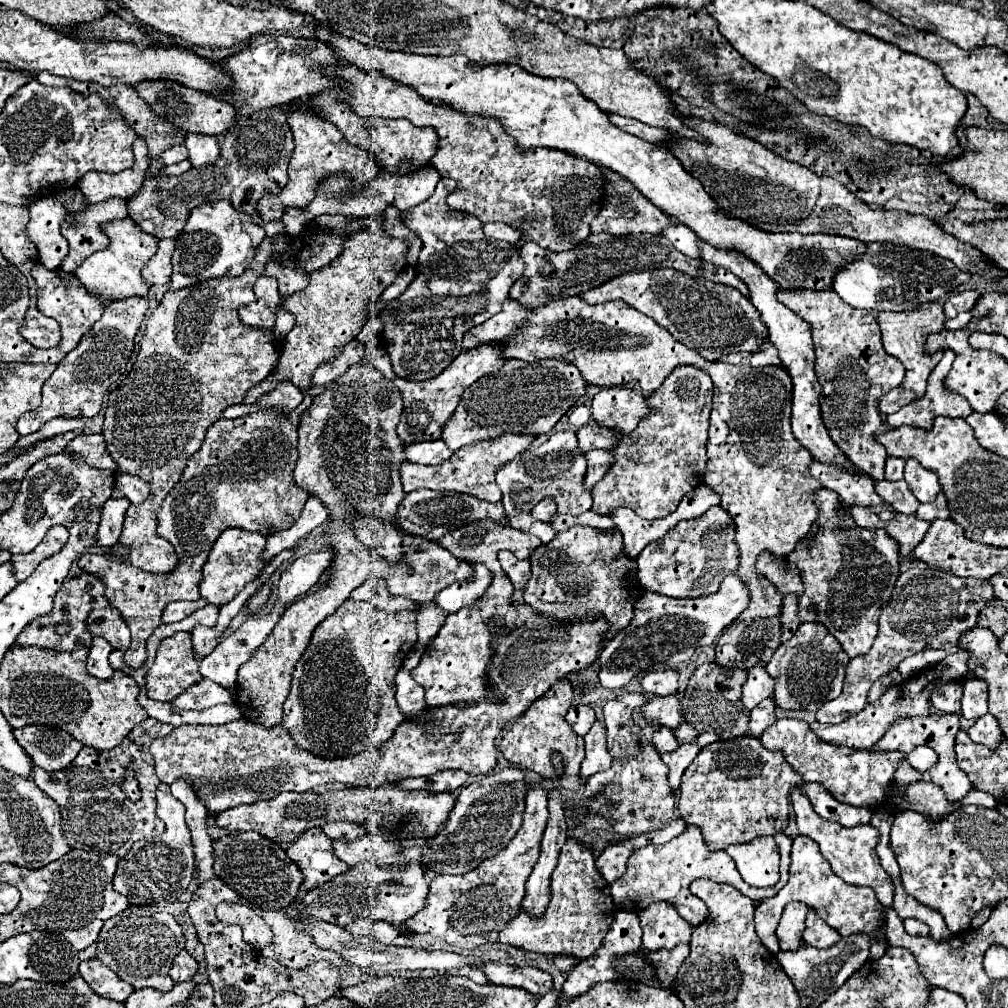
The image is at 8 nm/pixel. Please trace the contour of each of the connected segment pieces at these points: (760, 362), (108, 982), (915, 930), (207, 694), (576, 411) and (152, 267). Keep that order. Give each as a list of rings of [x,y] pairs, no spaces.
[[[765,343],[765,351],[759,351],[757,355],[751,355],[751,367],[767,367],[767,365],[781,365],[781,359],[777,355],[777,349],[771,343]]]
[[[95,957],[81,961],[79,965],[79,975],[89,983],[93,993],[125,1003],[125,999],[133,993],[133,987],[125,981],[121,981],[109,967],[99,963]]]
[[[905,919],[905,931],[909,935],[923,935],[929,937],[929,927],[917,919]]]
[[[201,679],[193,687],[187,687],[187,691],[177,695],[177,699],[173,699],[171,707],[175,711],[183,711],[183,709],[185,711],[189,711],[189,709],[203,711],[203,709],[209,709],[219,703],[233,703],[231,691],[223,689],[221,685],[217,685],[209,679]]]
[[[577,405],[577,407],[573,407],[573,409],[569,411],[569,421],[571,421],[571,425],[573,425],[575,429],[583,427],[583,425],[589,421],[589,417],[591,417],[591,411],[589,411],[589,407],[585,407],[585,405]]]
[[[161,239],[159,241],[159,251],[155,257],[143,267],[143,275],[147,283],[153,285],[165,285],[171,279],[171,253],[173,253],[173,239]]]

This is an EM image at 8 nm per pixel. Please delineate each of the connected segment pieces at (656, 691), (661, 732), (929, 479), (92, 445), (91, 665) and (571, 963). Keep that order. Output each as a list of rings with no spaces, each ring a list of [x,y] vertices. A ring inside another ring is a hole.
[[[669,667],[663,671],[653,671],[647,673],[641,679],[641,693],[653,697],[653,695],[671,695],[673,691],[677,691],[677,669]]]
[[[659,727],[659,729],[655,731],[653,743],[655,743],[655,749],[657,749],[659,753],[669,753],[669,751],[675,751],[675,749],[679,747],[673,731],[669,731],[669,729],[665,729],[665,727]]]
[[[909,459],[905,465],[905,481],[919,502],[932,502],[941,491],[937,475],[925,471],[921,465],[915,463],[915,459]]]
[[[79,435],[77,439],[73,439],[67,447],[65,453],[77,453],[83,457],[83,461],[95,469],[107,469],[107,471],[115,471],[117,465],[113,463],[113,459],[109,459],[109,453],[105,451],[105,441],[103,435]]]
[[[95,639],[93,647],[87,657],[87,671],[91,675],[97,675],[99,679],[111,679],[113,677],[113,667],[107,661],[107,655],[111,653],[111,647],[105,639]]]
[[[555,955],[553,957],[553,963],[555,963],[555,967],[559,969],[559,971],[563,971],[563,973],[567,973],[567,971],[571,971],[577,963],[579,963],[581,959],[577,959],[577,957],[571,957],[571,955]]]

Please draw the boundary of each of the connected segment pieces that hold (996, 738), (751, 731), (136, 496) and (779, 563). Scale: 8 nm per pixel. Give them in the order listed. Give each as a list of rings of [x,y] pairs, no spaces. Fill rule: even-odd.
[[[987,713],[973,723],[973,727],[969,729],[969,739],[995,751],[1001,743],[1001,729],[997,727],[997,721]]]
[[[773,699],[761,701],[761,703],[749,713],[749,729],[747,729],[747,735],[751,735],[751,737],[761,737],[763,731],[765,731],[767,727],[771,727],[775,721],[777,721],[777,717],[775,717],[775,703],[773,703]]]
[[[119,475],[117,477],[121,485],[121,493],[131,501],[131,503],[141,503],[149,495],[149,485],[145,485],[143,479],[133,477],[133,475]]]
[[[763,551],[757,557],[757,569],[775,585],[783,595],[795,593],[801,595],[803,591],[803,581],[801,581],[801,571],[789,563],[787,557],[773,555],[769,551]]]

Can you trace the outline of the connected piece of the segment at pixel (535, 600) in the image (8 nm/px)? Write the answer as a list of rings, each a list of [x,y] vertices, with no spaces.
[[[571,527],[567,531],[561,531],[551,543],[537,547],[537,551],[533,551],[531,555],[531,579],[523,587],[525,603],[529,603],[537,613],[571,613],[565,615],[567,619],[571,619],[573,615],[577,615],[577,611],[581,611],[585,619],[593,619],[593,615],[601,611],[605,619],[611,621],[609,639],[625,629],[627,623],[633,619],[633,605],[639,595],[641,583],[637,583],[637,563],[621,551],[621,533],[615,529],[601,531],[593,527]]]

